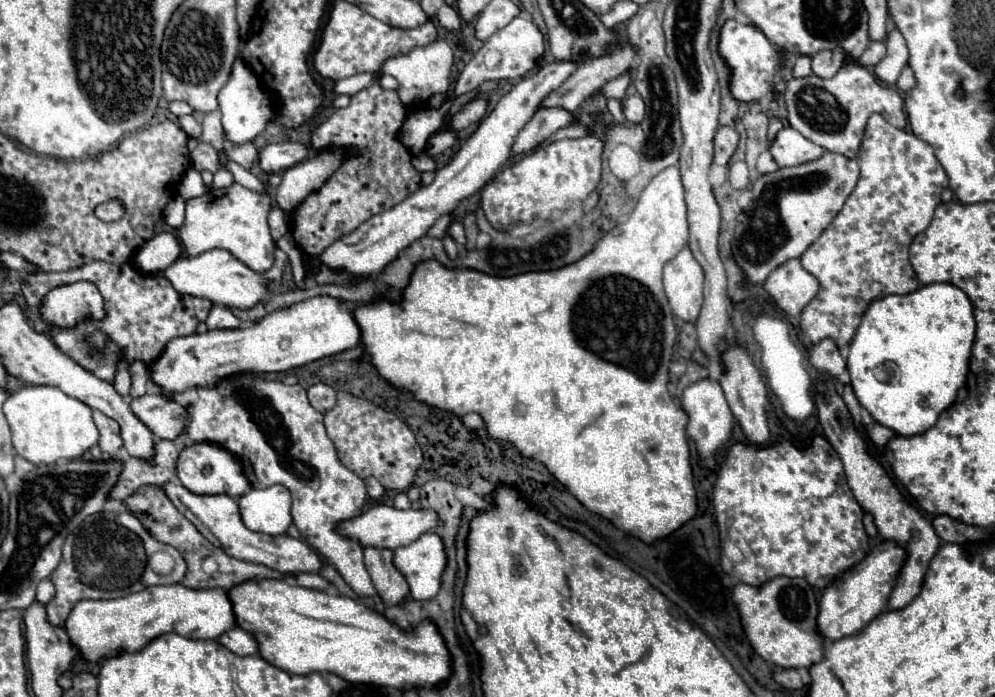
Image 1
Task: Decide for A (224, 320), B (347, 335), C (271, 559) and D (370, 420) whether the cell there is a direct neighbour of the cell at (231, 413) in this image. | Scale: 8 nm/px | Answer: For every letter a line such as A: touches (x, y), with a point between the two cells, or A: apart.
A: apart
B: touches (231, 374)
C: touches (310, 545)
D: touches (336, 451)

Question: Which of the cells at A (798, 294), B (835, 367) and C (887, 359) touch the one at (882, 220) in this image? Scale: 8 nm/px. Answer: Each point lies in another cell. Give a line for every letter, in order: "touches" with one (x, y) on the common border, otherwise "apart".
A: touches (814, 278)
B: touches (828, 338)
C: touches (874, 300)

